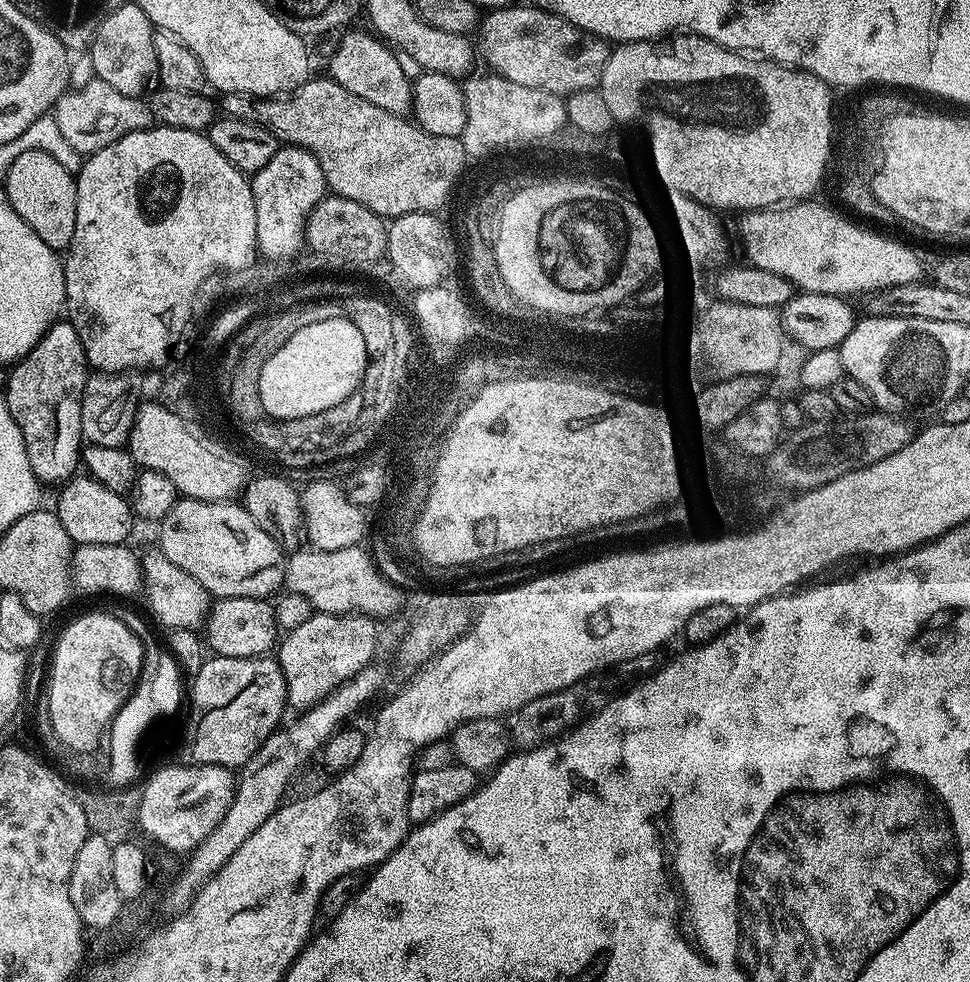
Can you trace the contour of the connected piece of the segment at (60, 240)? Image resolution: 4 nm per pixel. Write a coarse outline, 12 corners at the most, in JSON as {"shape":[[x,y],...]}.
{"shape":[[26,150],[2,178],[22,222],[57,250],[78,218],[76,176]]}

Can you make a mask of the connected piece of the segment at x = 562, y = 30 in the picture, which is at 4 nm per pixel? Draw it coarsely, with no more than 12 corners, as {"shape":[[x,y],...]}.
{"shape":[[541,8],[483,17],[493,73],[561,98],[599,85],[609,45]]}

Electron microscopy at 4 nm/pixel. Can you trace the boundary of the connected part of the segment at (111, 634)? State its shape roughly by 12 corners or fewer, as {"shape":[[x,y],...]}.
{"shape":[[80,616],[46,680],[61,745],[84,754],[132,695],[145,647]]}

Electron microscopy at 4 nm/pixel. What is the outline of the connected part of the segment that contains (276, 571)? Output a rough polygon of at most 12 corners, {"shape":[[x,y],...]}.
{"shape":[[180,498],[159,551],[209,597],[268,600],[285,549],[243,503]]}

